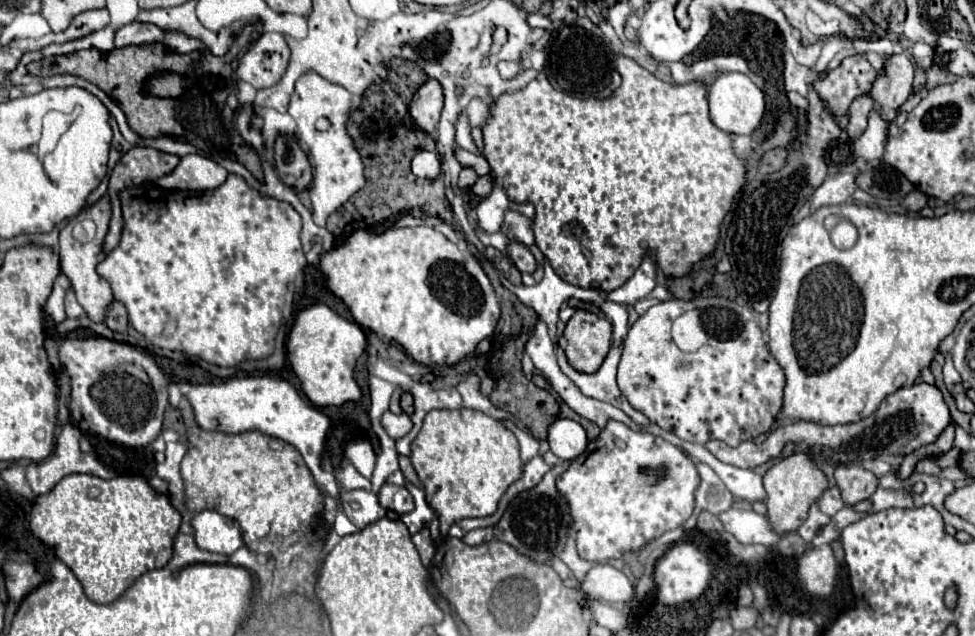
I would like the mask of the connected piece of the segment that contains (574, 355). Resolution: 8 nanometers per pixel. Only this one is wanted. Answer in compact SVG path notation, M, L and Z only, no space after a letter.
M577 309L569 319L563 337L567 339L565 355L579 373L595 373L611 347L611 325L605 317Z

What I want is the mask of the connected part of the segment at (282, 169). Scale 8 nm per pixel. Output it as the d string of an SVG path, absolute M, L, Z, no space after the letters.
M287 135L277 137L275 171L285 185L297 191L307 189L313 181L313 167L305 151L299 147L299 143L293 137L287 137Z

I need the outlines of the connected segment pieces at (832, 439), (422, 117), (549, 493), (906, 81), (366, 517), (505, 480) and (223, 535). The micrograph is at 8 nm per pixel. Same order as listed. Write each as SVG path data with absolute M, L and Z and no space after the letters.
M915 383L911 387L903 387L895 393L891 393L873 415L869 415L857 423L829 425L829 427L819 425L819 423L787 423L787 425L777 427L761 445L745 441L733 449L721 441L709 441L709 449L723 463L731 463L731 465L743 467L743 469L755 469L755 467L767 463L769 459L779 457L785 443L793 441L797 445L797 451L809 455L809 459L813 459L819 465L825 459L831 459L837 465L841 465L841 463L851 465L851 463L875 459L881 453L909 455L915 449L933 443L945 431L945 427L949 423L951 423L949 409L943 403L941 391L935 385Z
M429 79L413 95L413 99L409 103L409 117L403 121L403 125L407 129L417 127L425 133L433 133L439 123L441 109L443 109L443 89L441 89L439 81Z
M561 461L559 465L551 467L551 471L543 477L543 481L533 491L523 493L523 505L521 505L521 495L519 495L509 505L503 519L495 527L473 529L473 531L465 533L463 543L481 545L481 543L487 543L491 539L501 539L501 541L513 545L523 555L529 555L531 559L535 559L539 563L545 563L553 555L559 555L559 551L563 549L563 545L567 541L567 529L569 529L569 523L571 523L571 515L569 515L569 505L565 503L565 497L561 497L561 493L555 487L555 479L567 467L569 467L569 461Z
M903 53L887 59L885 75L877 77L871 89L871 97L879 109L883 121L893 123L901 105L913 91L913 63Z
M353 489L353 491L347 493L347 497L349 497L349 499L345 499L345 501L349 501L349 503L343 503L345 515L347 515L349 521L351 521L355 527L359 527L359 529L363 529L365 525L369 525L369 523L385 517L385 513L387 513L387 511L379 505L377 495L371 493L371 491Z
M465 407L427 413L419 435L411 443L411 463L419 475L419 481L423 483L425 499L429 507L439 517L439 529L443 537L447 535L451 525L461 519L493 515L507 487L523 475L523 461L519 459L519 443L515 435L493 417L475 409L465 409Z
M199 511L191 519L191 527L195 543L203 551L231 555L243 545L239 523L217 511Z

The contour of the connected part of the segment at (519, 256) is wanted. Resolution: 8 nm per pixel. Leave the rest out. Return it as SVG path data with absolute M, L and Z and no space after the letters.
M511 243L509 245L509 257L513 259L515 267L521 271L521 273L533 273L535 271L535 259L533 255L529 253L529 249L521 243Z

